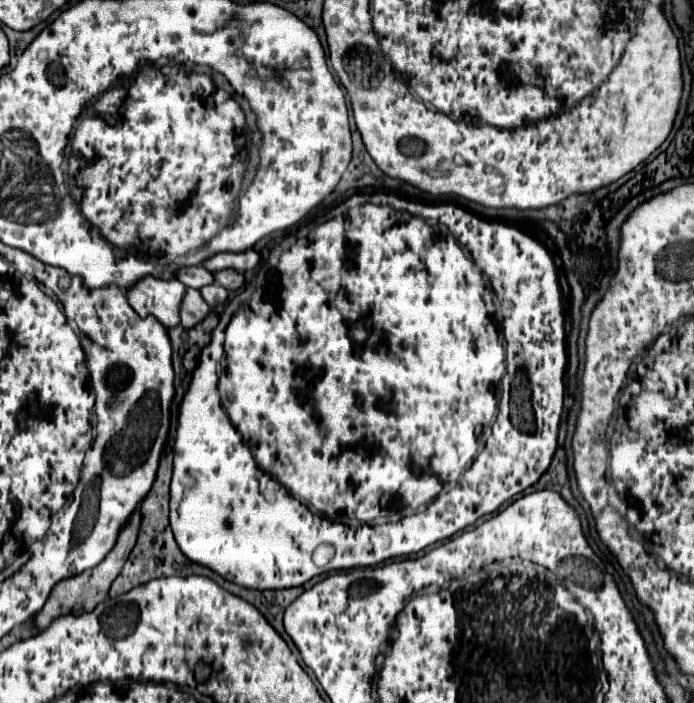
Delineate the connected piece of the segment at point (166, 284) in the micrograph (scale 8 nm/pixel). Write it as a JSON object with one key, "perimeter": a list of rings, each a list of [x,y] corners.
{"perimeter":[[[145,277],[137,289],[129,289],[127,301],[137,311],[139,317],[153,315],[163,327],[171,329],[179,325],[179,307],[187,287],[179,279],[163,281],[155,277]]]}

